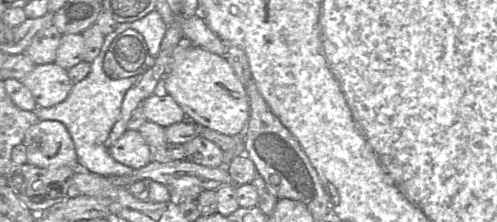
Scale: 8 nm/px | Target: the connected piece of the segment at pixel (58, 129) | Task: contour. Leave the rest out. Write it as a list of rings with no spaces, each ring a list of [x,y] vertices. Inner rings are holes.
[[[43,120],[33,124],[23,139],[27,163],[40,168],[77,166],[73,139],[66,126],[56,120]]]

